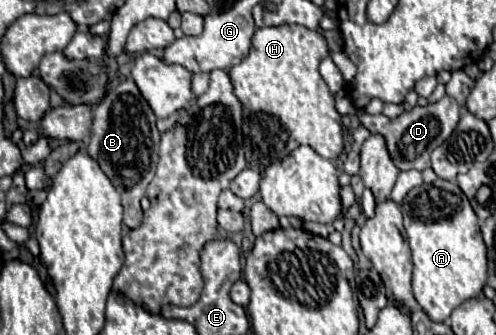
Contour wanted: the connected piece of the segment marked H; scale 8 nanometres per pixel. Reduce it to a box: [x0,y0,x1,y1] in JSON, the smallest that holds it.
[229,25,343,169]

